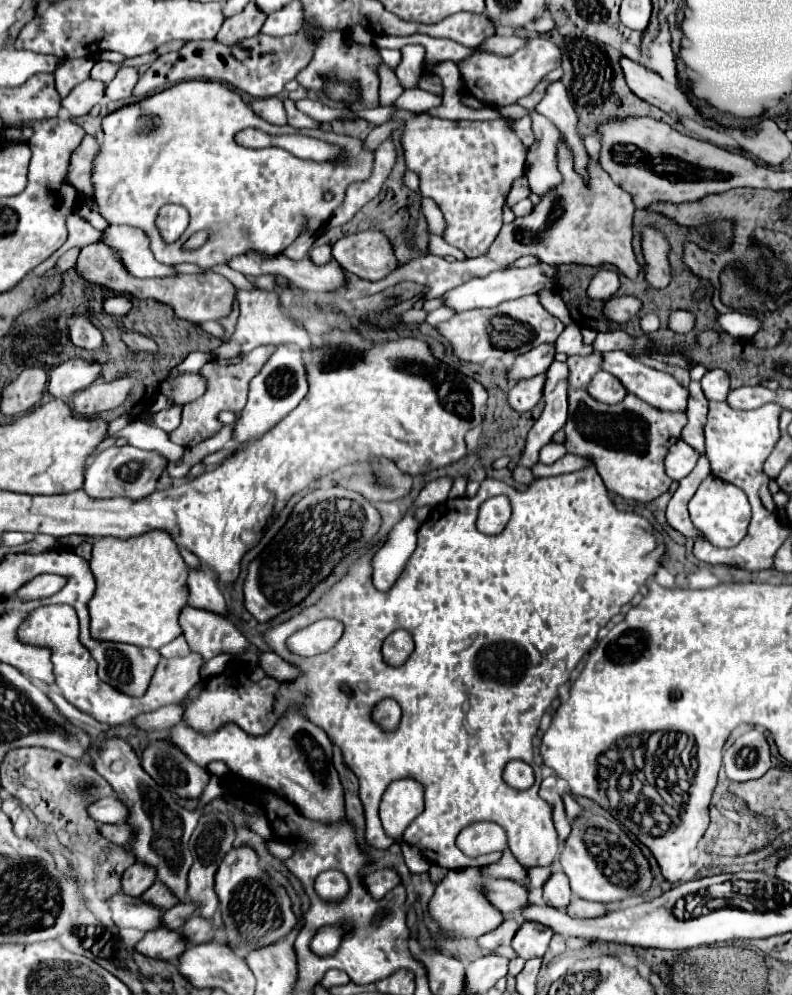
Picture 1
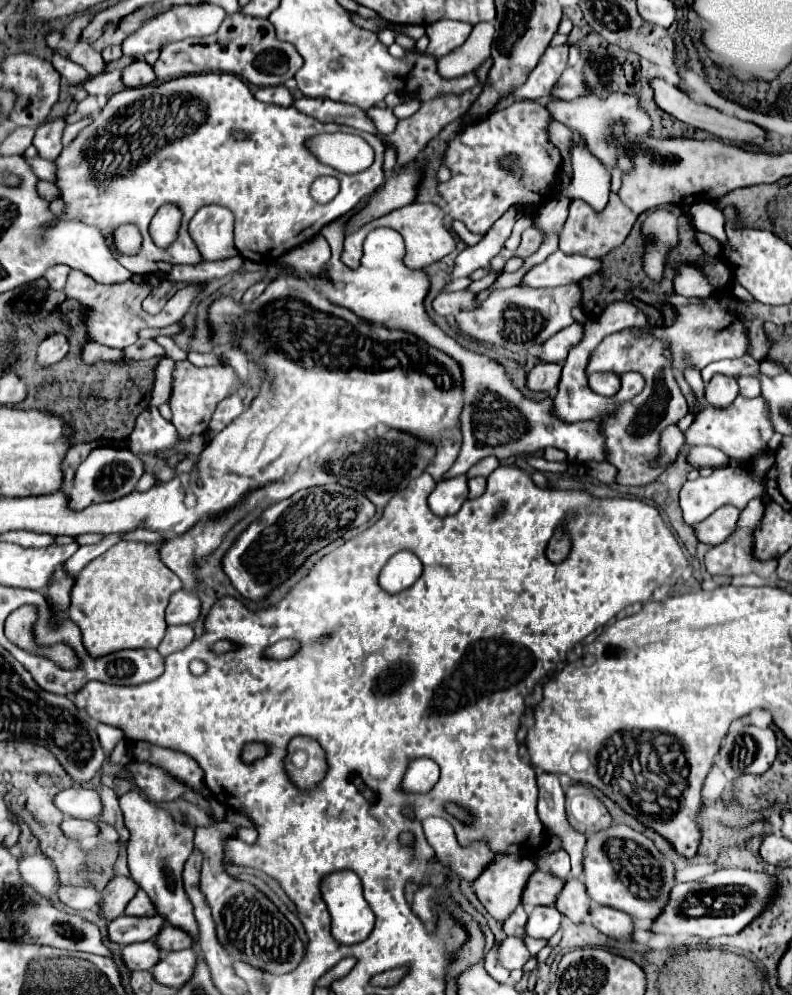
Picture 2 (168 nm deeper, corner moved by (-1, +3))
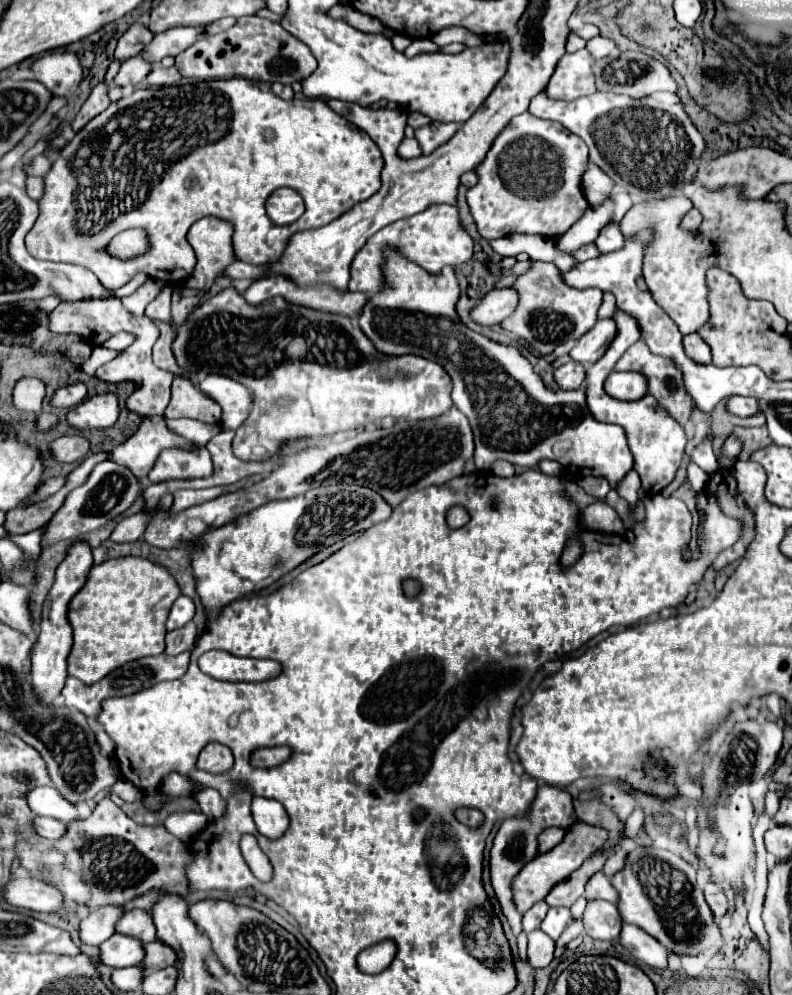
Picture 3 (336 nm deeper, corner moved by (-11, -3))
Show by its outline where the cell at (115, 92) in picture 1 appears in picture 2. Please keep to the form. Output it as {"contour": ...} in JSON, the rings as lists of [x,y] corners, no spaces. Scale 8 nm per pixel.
{"contour":[[[136,60],[130,66],[126,66],[122,70],[122,82],[126,88],[138,88],[138,86],[148,86],[156,80],[154,70],[150,64],[146,64],[144,60]]]}

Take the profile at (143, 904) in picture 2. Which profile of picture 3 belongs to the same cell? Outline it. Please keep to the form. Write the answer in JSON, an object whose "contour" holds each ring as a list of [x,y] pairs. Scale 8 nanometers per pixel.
{"contour":[[[142,910],[124,912],[116,924],[116,932],[124,936],[134,936],[136,940],[142,940],[144,944],[150,940],[156,940],[156,928],[154,928],[152,916]]]}

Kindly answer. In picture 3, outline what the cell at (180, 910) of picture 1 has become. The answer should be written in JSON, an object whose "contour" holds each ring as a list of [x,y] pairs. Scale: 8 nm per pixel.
{"contour":[[[114,934],[100,946],[98,962],[116,970],[116,968],[126,968],[126,966],[138,966],[142,958],[144,958],[144,950],[142,950],[140,940]]]}

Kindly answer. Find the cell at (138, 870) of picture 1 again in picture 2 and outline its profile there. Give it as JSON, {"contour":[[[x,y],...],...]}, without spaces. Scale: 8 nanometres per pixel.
{"contour":[[[114,876],[108,886],[102,890],[102,914],[106,920],[112,920],[122,914],[126,904],[134,898],[138,886],[132,882],[132,876]]]}

